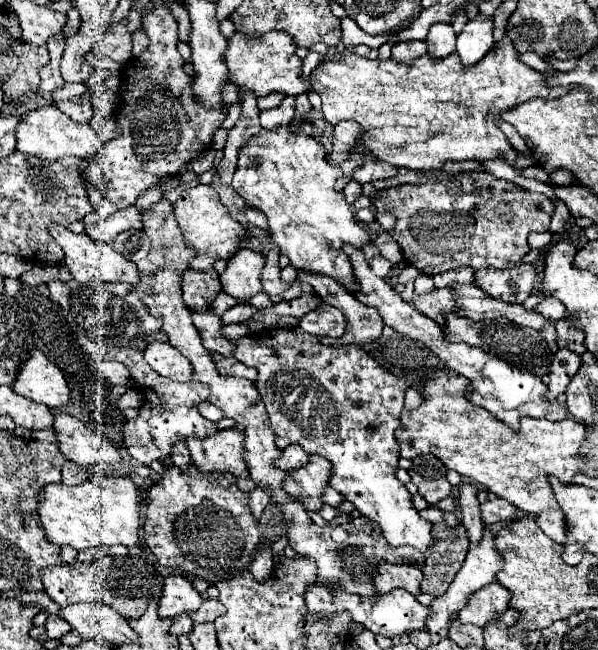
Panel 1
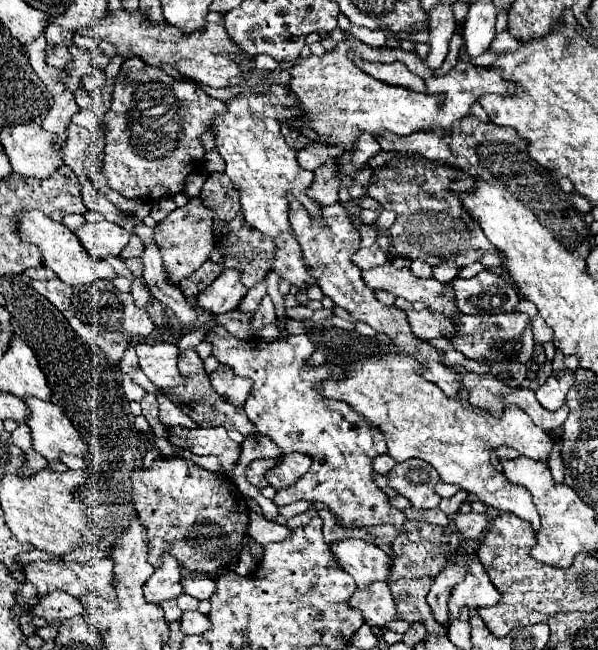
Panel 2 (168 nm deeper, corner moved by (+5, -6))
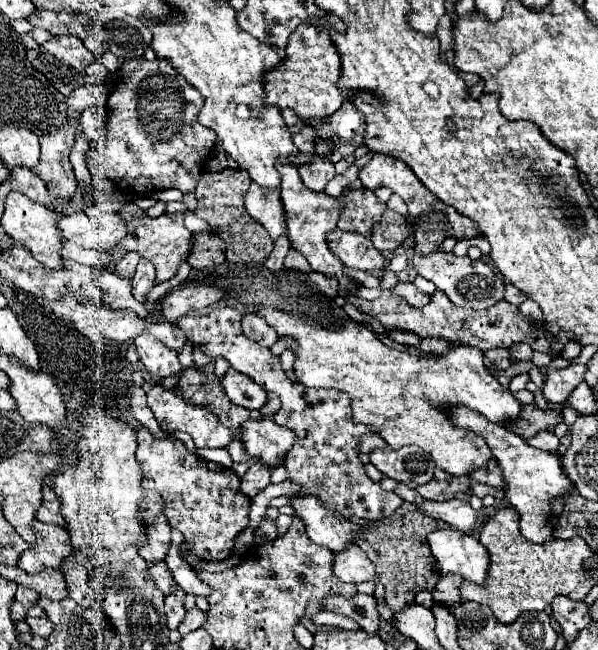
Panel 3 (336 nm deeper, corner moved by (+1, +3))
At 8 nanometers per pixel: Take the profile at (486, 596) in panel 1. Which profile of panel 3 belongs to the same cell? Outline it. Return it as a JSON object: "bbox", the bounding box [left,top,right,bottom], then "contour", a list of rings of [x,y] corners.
{"bbox":[428,528,490,586],"contour":[[[442,528],[432,532],[428,542],[444,576],[460,576],[478,586],[486,582],[490,556],[472,534]]]}

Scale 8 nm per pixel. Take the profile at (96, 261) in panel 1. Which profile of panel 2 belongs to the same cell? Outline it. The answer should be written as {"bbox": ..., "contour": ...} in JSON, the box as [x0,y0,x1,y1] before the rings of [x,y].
{"bbox":[18,209,116,285],"contour":[[[38,209],[20,213],[18,229],[20,229],[20,237],[24,241],[30,241],[32,245],[36,245],[40,249],[44,265],[50,267],[56,273],[56,277],[62,279],[66,285],[86,285],[94,279],[114,279],[116,277],[114,269],[106,261],[98,261],[98,259],[90,257],[90,253],[86,253],[86,249],[80,245],[80,241],[74,237],[74,233],[68,227],[52,221],[48,215],[44,215]]]}

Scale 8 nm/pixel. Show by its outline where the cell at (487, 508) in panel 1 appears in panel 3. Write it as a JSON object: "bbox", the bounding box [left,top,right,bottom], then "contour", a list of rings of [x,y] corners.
{"bbox":[418,500,476,532],"contour":[[[448,500],[448,502],[422,502],[418,506],[428,516],[434,516],[436,520],[442,520],[444,524],[460,530],[460,532],[472,532],[476,528],[476,512],[470,504],[462,504],[460,500]]]}

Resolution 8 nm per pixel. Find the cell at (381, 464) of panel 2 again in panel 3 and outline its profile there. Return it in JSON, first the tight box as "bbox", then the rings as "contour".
{"bbox":[360,434,388,454],"contour":[[[370,434],[370,436],[364,436],[364,440],[360,442],[360,450],[364,454],[372,454],[374,450],[386,450],[388,444],[378,436],[378,434]]]}

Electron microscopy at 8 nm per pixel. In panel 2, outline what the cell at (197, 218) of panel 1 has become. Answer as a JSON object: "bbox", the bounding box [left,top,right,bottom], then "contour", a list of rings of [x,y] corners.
{"bbox":[154,199,214,285],"contour":[[[192,199],[186,207],[174,209],[164,221],[154,227],[154,243],[162,251],[164,271],[168,281],[176,285],[180,279],[188,277],[198,269],[214,249],[214,235],[212,235],[212,211],[202,205],[200,199]]]}

